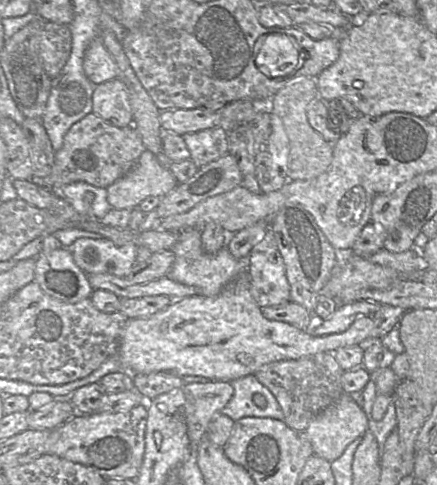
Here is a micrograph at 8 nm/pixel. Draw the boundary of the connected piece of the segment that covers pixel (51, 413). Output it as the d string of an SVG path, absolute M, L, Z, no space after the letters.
M54 397L54 401L44 407L30 411L28 428L31 430L53 430L76 414L69 397Z

